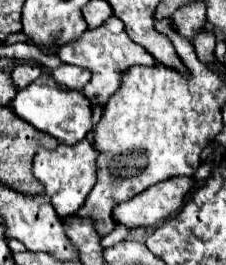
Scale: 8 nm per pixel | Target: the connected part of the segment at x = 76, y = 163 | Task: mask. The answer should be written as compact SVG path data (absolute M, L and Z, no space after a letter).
M82 140L76 146L60 144L56 150L38 148L38 152L34 156L34 176L44 184L46 194L50 196L52 206L58 212L58 216L62 216L62 218L72 216L84 204L86 196L90 194L92 186L96 184L96 172L94 172L96 158L98 158L98 152L94 150L94 146L88 140Z

